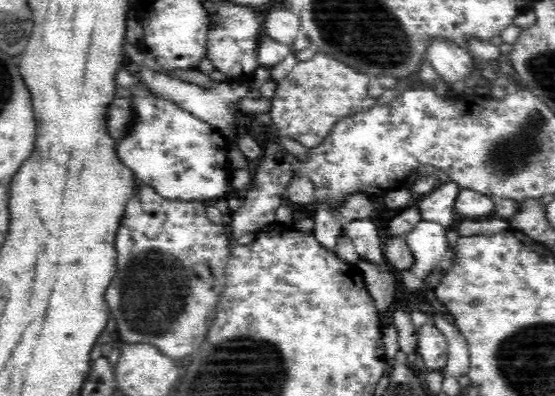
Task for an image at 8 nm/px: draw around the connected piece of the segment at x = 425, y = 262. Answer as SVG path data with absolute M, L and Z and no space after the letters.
M420 221L403 240L416 258L416 276L404 274L400 278L414 292L425 290L422 280L434 267L442 267L445 272L450 267L454 248L448 246L446 229L438 223Z

